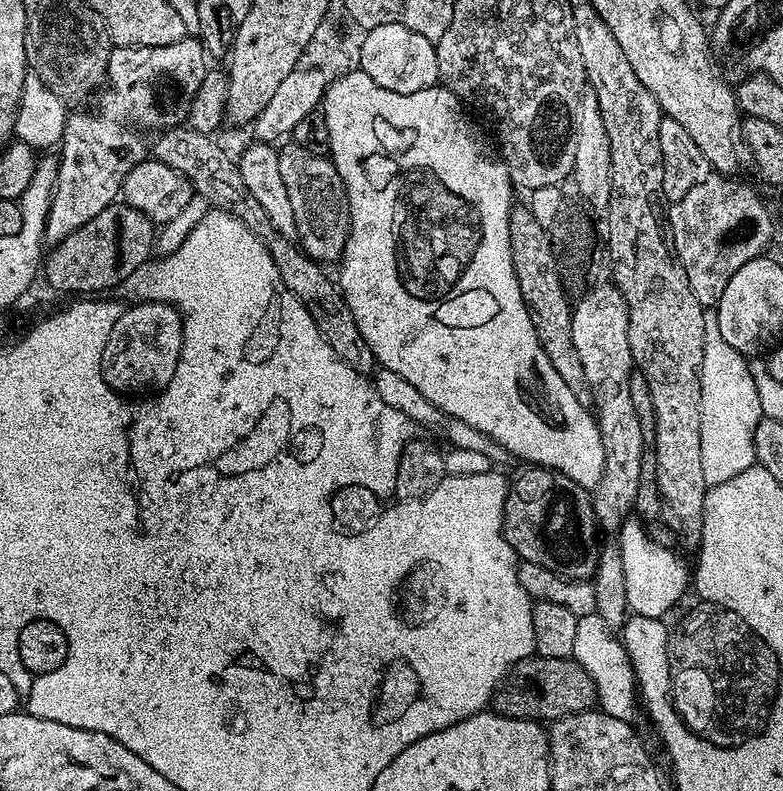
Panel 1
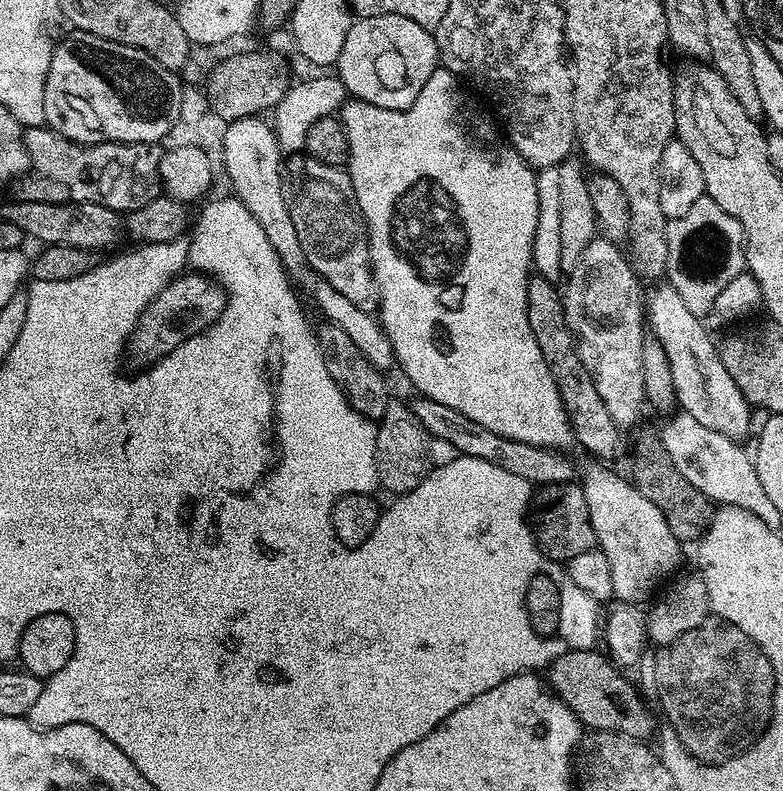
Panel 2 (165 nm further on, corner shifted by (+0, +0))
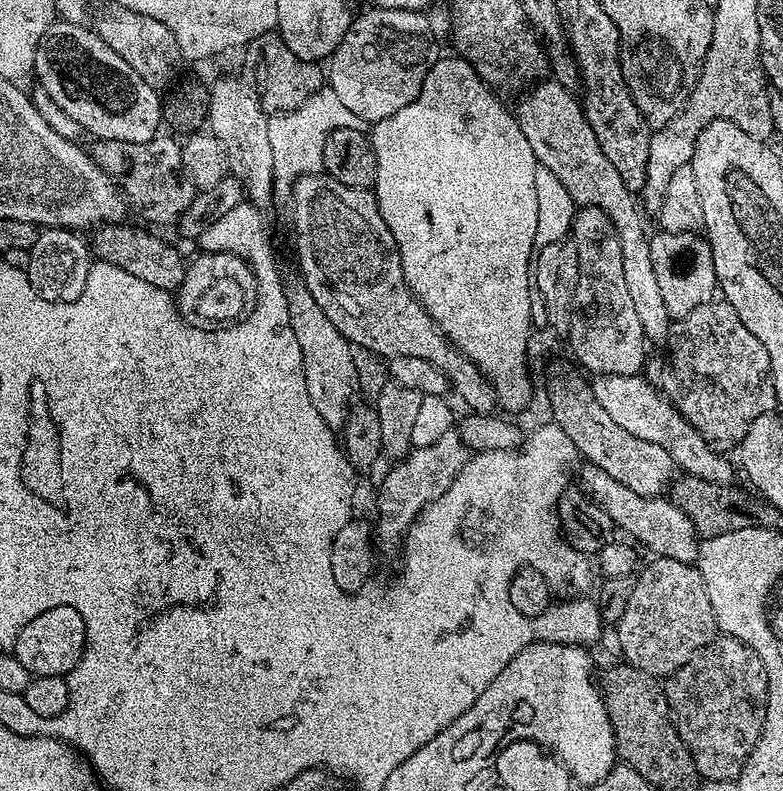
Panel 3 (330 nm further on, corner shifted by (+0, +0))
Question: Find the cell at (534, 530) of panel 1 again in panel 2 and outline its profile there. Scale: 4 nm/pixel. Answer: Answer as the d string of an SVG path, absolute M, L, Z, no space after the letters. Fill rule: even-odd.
M579 483L539 485L530 508L535 513L530 520L534 539L549 561L569 562L577 558L578 554L597 547L594 526L590 526L590 510L586 510L586 494ZM536 512L540 513L536 516Z

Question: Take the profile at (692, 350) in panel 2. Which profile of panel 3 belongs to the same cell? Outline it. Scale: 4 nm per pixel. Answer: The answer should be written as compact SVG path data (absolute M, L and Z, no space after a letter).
M541 79L535 86L527 89L523 97L525 100L514 108L516 121L522 126L522 134L526 134L526 142L530 142L530 150L534 150L537 165L557 175L577 207L602 209L614 222L622 251L626 286L629 287L638 320L642 322L645 339L663 341L669 335L672 320L654 277L649 235L642 224L641 209L635 195L622 180L621 174L611 165L609 158L598 145L598 138L595 137L594 130L590 129L589 120L584 116L583 105L572 95L574 94L569 89L562 87L555 79Z

